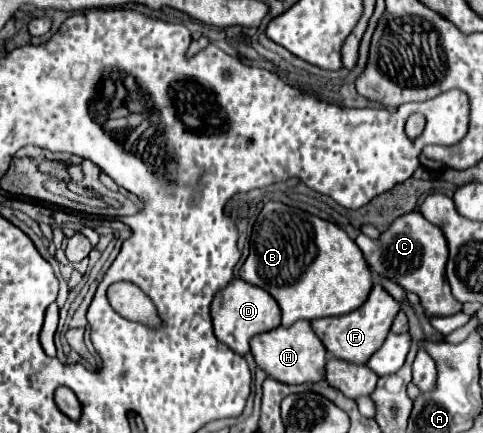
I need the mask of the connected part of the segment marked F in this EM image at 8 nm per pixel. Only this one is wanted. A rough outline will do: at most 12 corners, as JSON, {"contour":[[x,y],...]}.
{"contour":[[380,283],[368,301],[312,327],[332,357],[364,365],[400,303]]}

